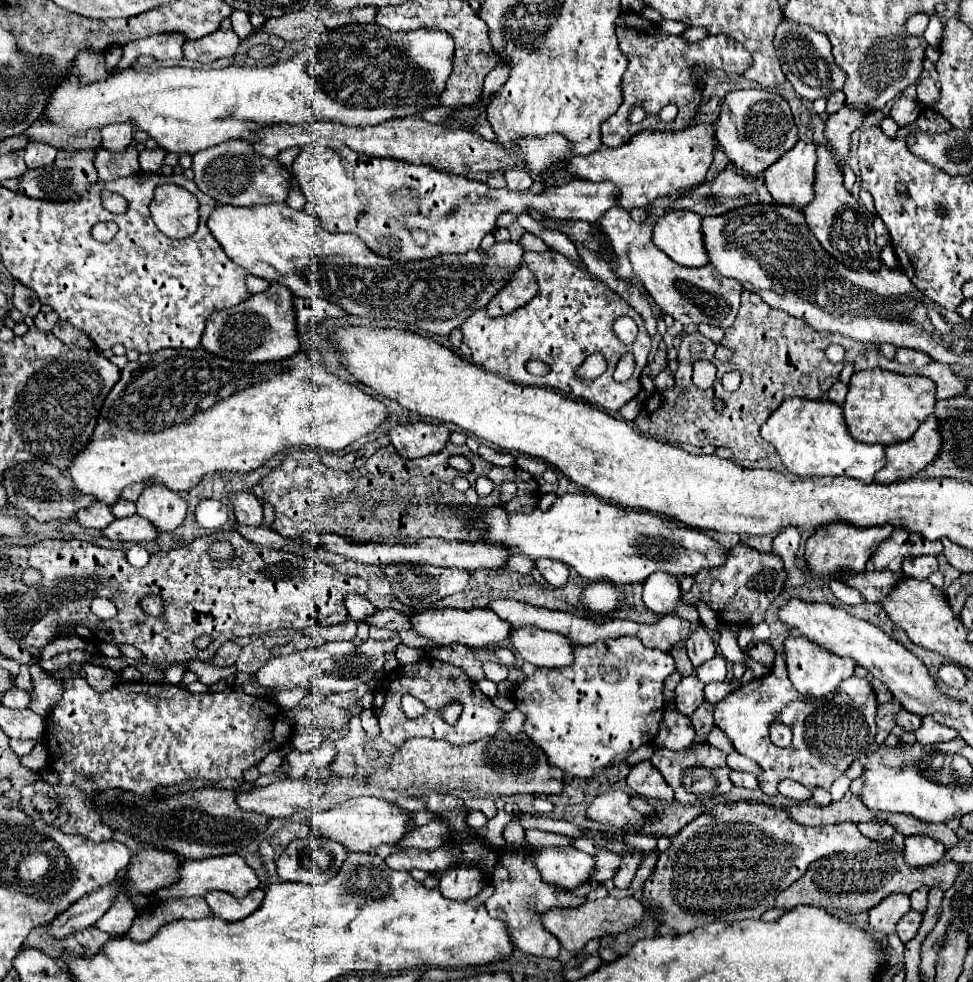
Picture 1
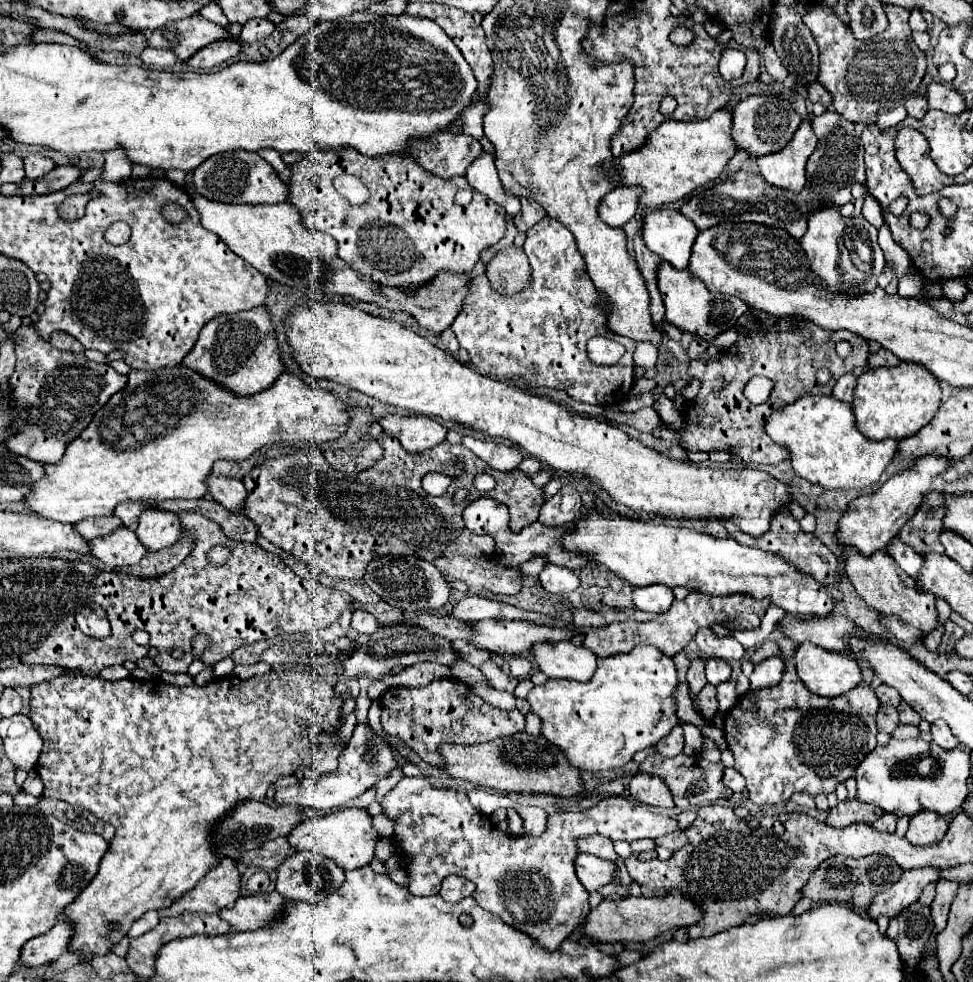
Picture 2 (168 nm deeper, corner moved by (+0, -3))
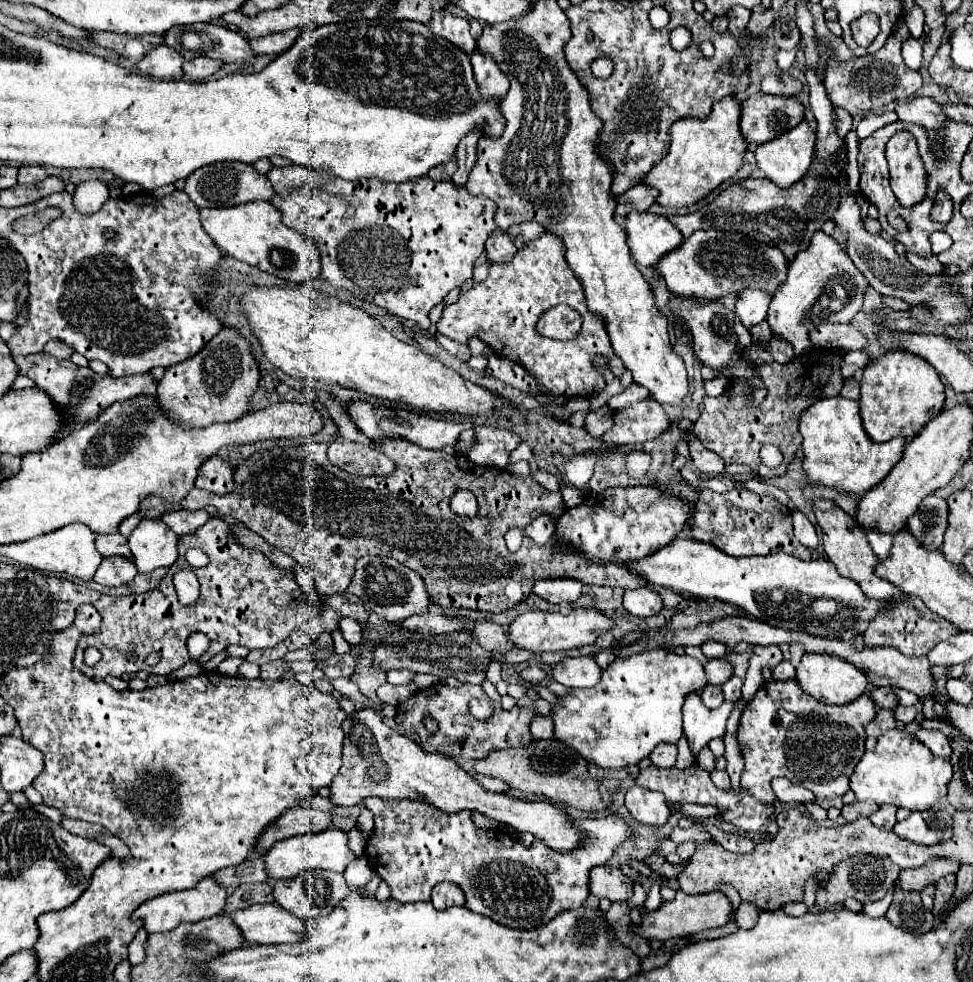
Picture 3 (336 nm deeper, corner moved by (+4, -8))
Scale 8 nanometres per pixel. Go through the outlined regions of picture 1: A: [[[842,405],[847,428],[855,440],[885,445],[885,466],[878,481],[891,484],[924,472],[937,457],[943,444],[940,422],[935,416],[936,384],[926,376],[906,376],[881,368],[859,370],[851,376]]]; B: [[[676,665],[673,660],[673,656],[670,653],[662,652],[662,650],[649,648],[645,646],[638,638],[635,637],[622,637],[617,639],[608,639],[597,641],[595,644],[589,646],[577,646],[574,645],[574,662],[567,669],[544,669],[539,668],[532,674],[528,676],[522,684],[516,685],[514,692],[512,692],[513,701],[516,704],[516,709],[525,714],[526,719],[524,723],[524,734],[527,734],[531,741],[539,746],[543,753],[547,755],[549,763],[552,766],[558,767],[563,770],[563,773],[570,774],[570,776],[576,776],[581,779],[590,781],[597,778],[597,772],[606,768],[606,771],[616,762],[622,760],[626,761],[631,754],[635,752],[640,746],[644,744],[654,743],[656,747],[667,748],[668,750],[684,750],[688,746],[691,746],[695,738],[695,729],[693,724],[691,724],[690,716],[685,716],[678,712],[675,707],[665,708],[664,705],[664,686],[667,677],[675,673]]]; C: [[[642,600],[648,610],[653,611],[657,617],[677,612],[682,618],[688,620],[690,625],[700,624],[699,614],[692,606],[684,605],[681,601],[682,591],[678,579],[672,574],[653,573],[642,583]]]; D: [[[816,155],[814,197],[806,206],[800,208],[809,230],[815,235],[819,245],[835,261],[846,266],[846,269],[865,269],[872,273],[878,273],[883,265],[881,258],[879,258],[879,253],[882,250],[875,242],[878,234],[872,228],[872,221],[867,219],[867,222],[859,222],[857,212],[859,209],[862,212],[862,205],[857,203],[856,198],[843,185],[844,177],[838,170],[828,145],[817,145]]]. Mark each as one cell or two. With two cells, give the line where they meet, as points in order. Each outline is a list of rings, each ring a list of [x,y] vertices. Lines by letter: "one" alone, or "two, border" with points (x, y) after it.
A: two, border (933, 413), (910, 437), (903, 441), (885, 445)
B: two, border (665, 708), (658, 725), (658, 730), (652, 741)
C: one
D: one

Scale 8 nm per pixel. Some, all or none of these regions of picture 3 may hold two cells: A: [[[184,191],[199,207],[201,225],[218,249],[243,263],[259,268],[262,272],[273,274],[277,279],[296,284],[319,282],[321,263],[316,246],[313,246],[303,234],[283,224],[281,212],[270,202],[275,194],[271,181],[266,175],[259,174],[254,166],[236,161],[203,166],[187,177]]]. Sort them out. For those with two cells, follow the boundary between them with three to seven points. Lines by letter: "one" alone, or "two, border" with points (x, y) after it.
A: two, border (269, 201), (257, 199), (237, 205), (203, 207), (200, 209)

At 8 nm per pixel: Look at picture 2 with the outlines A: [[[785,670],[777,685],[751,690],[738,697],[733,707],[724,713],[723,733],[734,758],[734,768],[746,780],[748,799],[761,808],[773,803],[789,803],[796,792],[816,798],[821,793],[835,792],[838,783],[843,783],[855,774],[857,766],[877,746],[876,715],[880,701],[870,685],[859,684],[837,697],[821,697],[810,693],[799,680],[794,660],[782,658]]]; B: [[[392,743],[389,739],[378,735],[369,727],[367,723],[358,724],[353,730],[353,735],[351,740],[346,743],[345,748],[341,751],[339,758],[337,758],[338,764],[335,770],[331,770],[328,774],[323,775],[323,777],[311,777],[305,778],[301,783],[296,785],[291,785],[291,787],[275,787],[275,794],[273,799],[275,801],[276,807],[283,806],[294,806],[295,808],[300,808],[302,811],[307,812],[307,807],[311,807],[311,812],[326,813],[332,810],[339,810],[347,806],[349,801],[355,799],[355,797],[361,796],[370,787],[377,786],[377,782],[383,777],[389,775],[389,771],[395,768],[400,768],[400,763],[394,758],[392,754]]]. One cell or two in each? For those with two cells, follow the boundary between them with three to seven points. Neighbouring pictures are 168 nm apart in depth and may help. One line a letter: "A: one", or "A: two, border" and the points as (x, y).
A: one
B: one

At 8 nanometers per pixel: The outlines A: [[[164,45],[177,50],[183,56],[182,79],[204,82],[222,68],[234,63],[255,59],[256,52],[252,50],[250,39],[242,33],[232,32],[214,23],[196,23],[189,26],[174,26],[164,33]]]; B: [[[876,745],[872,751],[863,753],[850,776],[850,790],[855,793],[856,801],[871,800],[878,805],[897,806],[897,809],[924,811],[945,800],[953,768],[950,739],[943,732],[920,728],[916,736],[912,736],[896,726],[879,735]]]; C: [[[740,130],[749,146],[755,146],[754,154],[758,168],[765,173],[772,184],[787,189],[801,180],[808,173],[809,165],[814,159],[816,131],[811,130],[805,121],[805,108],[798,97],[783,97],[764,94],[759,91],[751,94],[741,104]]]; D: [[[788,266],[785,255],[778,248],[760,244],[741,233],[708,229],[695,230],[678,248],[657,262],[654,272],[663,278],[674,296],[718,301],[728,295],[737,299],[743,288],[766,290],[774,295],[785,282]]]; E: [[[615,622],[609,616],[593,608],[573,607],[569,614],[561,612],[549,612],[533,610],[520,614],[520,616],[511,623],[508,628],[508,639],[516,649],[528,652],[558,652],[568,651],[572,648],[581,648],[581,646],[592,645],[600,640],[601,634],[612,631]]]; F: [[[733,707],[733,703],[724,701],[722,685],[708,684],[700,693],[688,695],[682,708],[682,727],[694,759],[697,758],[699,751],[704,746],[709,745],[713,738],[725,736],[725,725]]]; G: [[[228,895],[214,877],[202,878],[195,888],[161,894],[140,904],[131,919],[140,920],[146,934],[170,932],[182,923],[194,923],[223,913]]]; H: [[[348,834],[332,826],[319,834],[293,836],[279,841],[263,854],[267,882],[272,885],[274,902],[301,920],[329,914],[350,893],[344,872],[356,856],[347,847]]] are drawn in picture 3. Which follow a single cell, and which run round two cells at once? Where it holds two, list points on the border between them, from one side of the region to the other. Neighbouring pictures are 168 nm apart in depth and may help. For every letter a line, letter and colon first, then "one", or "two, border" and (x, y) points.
A: two, border (184, 60), (202, 55), (219, 60), (222, 64)
B: two, border (916, 736), (936, 755), (949, 757)
C: two, border (804, 119), (777, 137), (755, 146)
D: one
E: one
F: two, border (700, 693), (702, 703), (710, 708), (725, 702)
G: one
H: two, border (341, 873), (329, 869), (305, 869), (290, 879), (276, 879), (270, 883)

